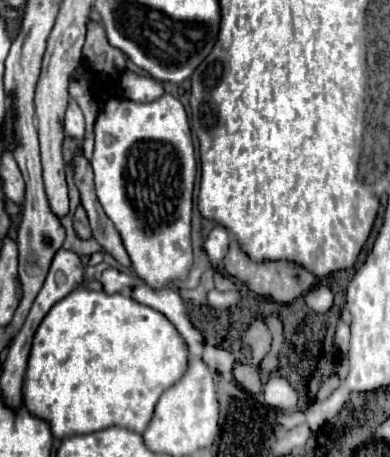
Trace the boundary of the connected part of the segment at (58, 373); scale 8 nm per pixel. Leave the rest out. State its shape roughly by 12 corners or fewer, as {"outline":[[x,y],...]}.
{"outline":[[78,288],[34,334],[24,406],[54,438],[142,434],[182,336]]}

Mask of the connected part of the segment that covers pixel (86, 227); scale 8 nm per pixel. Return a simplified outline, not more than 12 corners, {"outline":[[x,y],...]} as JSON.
{"outline":[[82,206],[74,214],[76,236],[88,240],[92,236],[88,216]]}

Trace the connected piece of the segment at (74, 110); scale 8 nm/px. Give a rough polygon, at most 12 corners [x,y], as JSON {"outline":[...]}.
{"outline":[[74,100],[66,108],[64,130],[84,138],[84,116]]}

